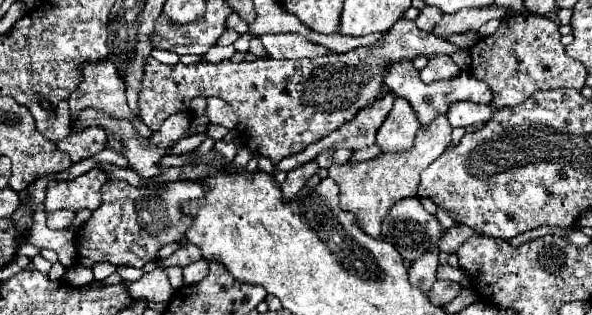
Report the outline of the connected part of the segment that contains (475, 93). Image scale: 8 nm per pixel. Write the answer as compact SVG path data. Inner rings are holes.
M402 59L398 63L390 63L390 67L386 69L384 73L384 83L398 95L398 97L404 97L410 101L410 105L414 107L416 115L418 115L418 121L422 127L428 127L428 123L432 123L434 117L446 113L450 109L452 103L456 101L474 101L474 103L486 103L490 105L492 101L492 91L486 83L482 83L480 79L474 79L470 73L462 73L460 77L454 77L450 81L438 81L438 83L422 83L422 79L418 77L418 69L408 61L408 59Z

